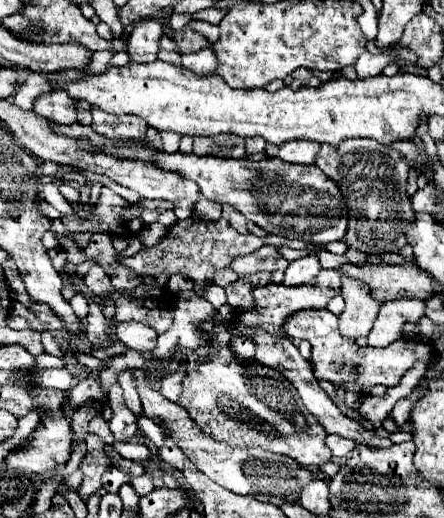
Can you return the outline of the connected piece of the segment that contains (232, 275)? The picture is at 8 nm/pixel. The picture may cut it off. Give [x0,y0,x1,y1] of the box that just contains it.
[214,268,238,288]

